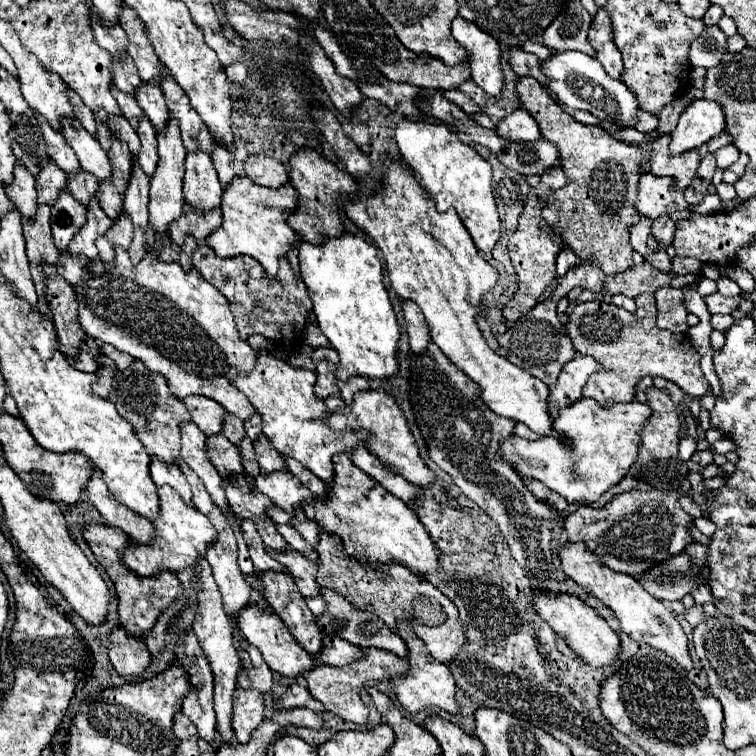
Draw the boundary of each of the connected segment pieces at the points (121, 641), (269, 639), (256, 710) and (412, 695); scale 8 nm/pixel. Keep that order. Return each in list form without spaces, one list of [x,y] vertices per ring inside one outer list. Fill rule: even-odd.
[[[122,628],[112,632],[108,652],[112,666],[124,678],[142,676],[150,666],[150,652],[146,648],[144,638],[130,636]]]
[[[250,604],[248,608],[244,608],[236,614],[236,622],[238,622],[242,636],[260,650],[264,662],[270,666],[272,672],[286,676],[286,678],[298,678],[300,674],[304,674],[316,666],[312,656],[292,638],[292,634],[288,632],[284,622],[276,614],[262,614],[256,604]]]
[[[236,688],[236,692],[234,692],[232,728],[236,732],[238,742],[246,744],[250,740],[250,734],[256,730],[258,724],[262,724],[262,720],[266,720],[262,694],[256,692],[256,690]]]
[[[404,620],[398,622],[398,636],[406,642],[408,646],[408,662],[410,662],[410,670],[404,678],[400,680],[392,680],[392,684],[396,686],[396,696],[398,702],[414,716],[422,710],[444,710],[456,718],[460,718],[460,710],[458,710],[458,700],[456,700],[456,680],[452,680],[452,672],[446,664],[440,664],[438,660],[432,658],[432,654],[426,650],[426,644],[412,632],[412,626],[408,626]]]

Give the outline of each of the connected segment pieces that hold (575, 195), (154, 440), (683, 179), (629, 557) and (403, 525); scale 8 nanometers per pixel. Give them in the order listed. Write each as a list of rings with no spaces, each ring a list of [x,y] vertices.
[[[520,78],[518,80],[518,96],[522,100],[522,106],[534,116],[534,120],[540,124],[542,138],[550,140],[558,146],[562,156],[562,170],[568,178],[568,184],[548,196],[548,202],[544,206],[544,220],[546,224],[562,236],[564,244],[576,252],[582,260],[592,260],[606,276],[620,274],[634,266],[632,262],[632,244],[630,244],[630,226],[634,226],[640,220],[640,214],[636,212],[636,188],[638,180],[642,176],[642,166],[646,164],[646,152],[636,144],[626,144],[616,138],[612,138],[604,128],[580,124],[570,114],[566,114],[560,104],[556,104],[544,86],[536,78]]]
[[[136,360],[130,368],[114,376],[110,400],[114,402],[120,416],[134,426],[134,432],[140,436],[140,442],[152,456],[156,456],[164,464],[180,466],[180,424],[190,422],[192,416],[186,404],[170,392],[164,376],[150,372],[140,360]]]
[[[664,134],[652,142],[650,172],[654,176],[676,178],[676,184],[680,188],[686,188],[700,164],[700,150],[684,152],[684,156],[670,156],[668,144],[670,144],[670,134]]]
[[[630,490],[616,494],[600,510],[580,506],[564,520],[566,540],[584,542],[590,552],[594,552],[608,568],[616,572],[632,576],[642,574],[652,564],[682,552],[690,542],[694,542],[690,536],[694,518],[682,510],[678,498],[680,494],[676,490]]]
[[[336,456],[334,462],[334,484],[330,486],[328,502],[306,504],[306,516],[318,522],[326,532],[338,534],[344,542],[344,550],[370,568],[402,564],[420,578],[438,572],[440,550],[412,508],[382,486],[374,488],[374,478],[354,466],[348,456]]]

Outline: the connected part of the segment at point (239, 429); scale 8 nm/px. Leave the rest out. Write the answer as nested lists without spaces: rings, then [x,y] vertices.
[[[226,416],[224,420],[224,428],[222,428],[222,434],[234,444],[234,446],[240,446],[242,438],[246,436],[246,430],[244,430],[244,422],[236,416]]]

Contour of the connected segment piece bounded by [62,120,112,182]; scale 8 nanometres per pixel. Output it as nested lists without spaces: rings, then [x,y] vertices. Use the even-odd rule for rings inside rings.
[[[68,120],[62,126],[62,136],[68,140],[72,150],[76,152],[82,168],[96,176],[100,182],[110,180],[112,166],[108,160],[108,154],[102,150],[98,140],[84,130],[84,126],[76,120]]]

